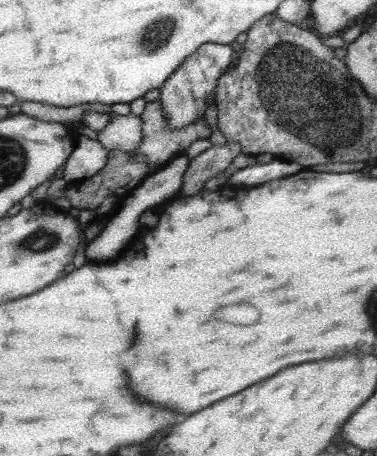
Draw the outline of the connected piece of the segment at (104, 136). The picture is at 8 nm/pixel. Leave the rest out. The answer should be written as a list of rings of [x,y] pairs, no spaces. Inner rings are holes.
[[[114,115],[97,132],[96,141],[109,150],[121,150],[129,154],[135,153],[140,143],[141,119],[137,115]]]

